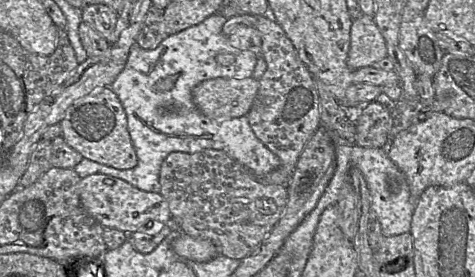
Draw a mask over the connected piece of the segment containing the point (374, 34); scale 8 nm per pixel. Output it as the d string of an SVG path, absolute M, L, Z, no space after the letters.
M369 16L354 18L350 29L347 64L352 69L370 66L387 56L384 38Z

